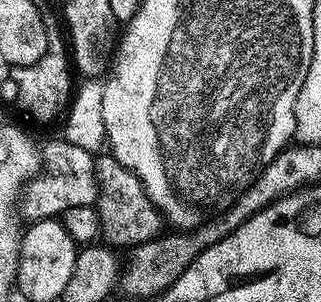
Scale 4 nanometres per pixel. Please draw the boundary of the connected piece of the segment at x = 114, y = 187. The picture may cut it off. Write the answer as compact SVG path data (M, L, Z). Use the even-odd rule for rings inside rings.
M110 152L96 158L96 211L100 217L100 232L103 241L113 248L131 248L161 237L162 215L150 200L146 188Z

